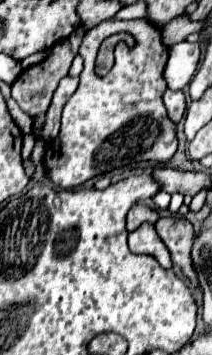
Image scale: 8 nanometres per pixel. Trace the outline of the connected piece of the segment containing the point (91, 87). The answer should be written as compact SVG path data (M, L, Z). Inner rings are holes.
M106 19L86 31L78 53L84 59L80 85L62 111L58 137L45 145L43 163L48 179L62 189L72 189L116 167L138 161L168 161L176 153L176 125L168 119L162 105L162 93L166 91L162 69L168 47L162 45L160 31L148 21ZM114 33L130 33L136 45L128 47L128 51L116 49L114 67L108 75L98 77L94 73L98 47Z

